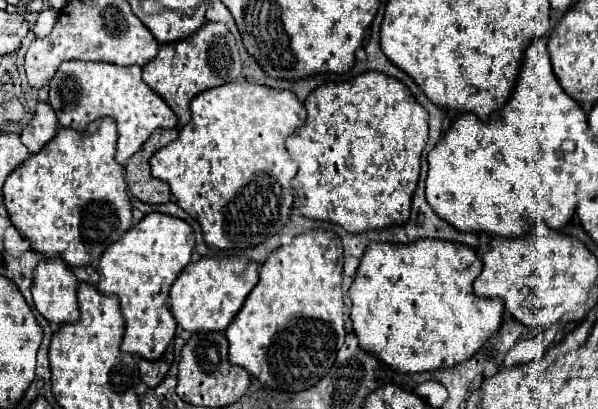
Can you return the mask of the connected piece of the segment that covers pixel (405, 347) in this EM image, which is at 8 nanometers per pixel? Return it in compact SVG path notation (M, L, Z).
M422 240L406 246L372 242L366 248L356 270L356 278L348 290L352 302L350 320L358 338L358 346L398 372L454 368L470 360L486 340L496 336L504 312L500 298L478 298L472 294L472 282L480 272L482 260L476 256L476 252L454 242Z

